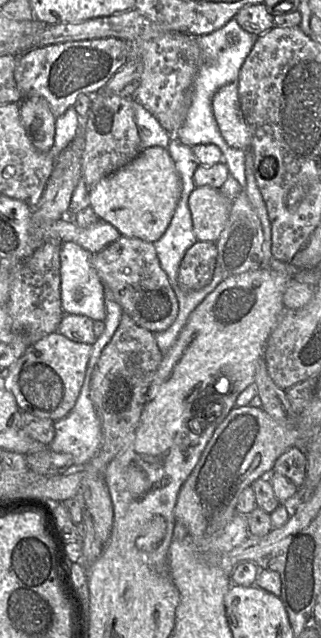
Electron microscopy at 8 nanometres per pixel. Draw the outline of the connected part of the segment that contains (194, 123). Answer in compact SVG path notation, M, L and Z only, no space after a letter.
M236 19L209 34L197 36L200 49L199 69L195 76L190 105L182 126L173 135L182 144L193 147L200 144L215 144L222 152L223 161L232 175L244 188L246 150L229 146L221 135L212 111L212 98L216 91L229 83L237 82L240 68L251 51L258 36L245 31Z

